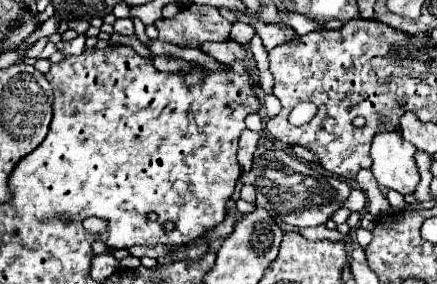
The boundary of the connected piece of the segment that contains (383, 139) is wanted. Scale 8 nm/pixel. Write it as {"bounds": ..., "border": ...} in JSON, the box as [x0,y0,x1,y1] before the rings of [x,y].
{"bounds":[372,130,420,196],"border":[[[398,130],[374,134],[372,174],[378,184],[398,190],[404,196],[414,192],[420,178],[414,164],[414,152],[414,146],[410,146]]]}

